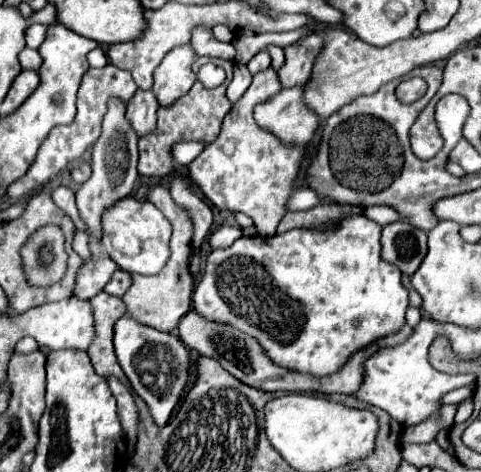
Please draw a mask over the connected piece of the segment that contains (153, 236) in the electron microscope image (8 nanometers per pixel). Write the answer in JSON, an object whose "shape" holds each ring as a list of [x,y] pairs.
{"shape":[[[127,197],[119,201],[119,205],[115,205],[113,209],[107,209],[107,213],[103,215],[101,241],[111,259],[119,267],[123,267],[123,271],[139,275],[157,275],[171,255],[169,239],[171,239],[171,223],[153,203],[139,203],[133,197]]]}

